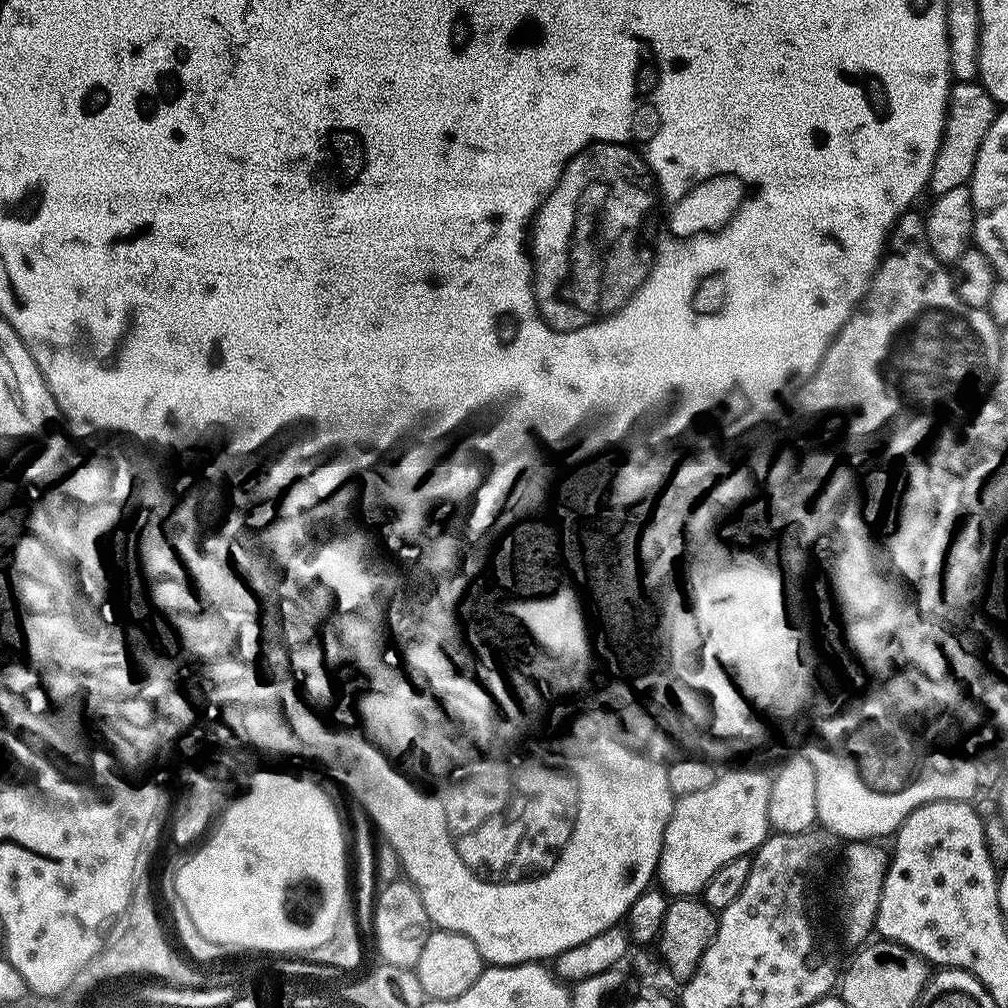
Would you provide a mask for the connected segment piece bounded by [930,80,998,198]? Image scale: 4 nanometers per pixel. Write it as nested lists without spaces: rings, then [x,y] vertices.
[[[976,80],[953,83],[952,93],[948,99],[948,121],[944,127],[944,137],[932,171],[930,192],[933,192],[933,197],[939,198],[950,194],[950,190],[967,188],[971,185],[978,154],[982,150],[982,142],[986,142],[986,134],[990,134],[990,126],[994,126],[997,115],[996,100],[986,91],[983,83]]]

